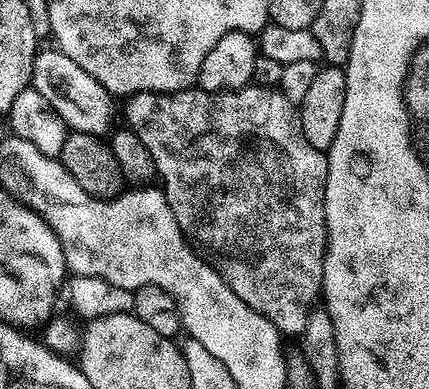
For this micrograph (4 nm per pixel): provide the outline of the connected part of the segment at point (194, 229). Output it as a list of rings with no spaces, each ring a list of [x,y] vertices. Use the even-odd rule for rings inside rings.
[[[250,84],[242,90],[222,92],[204,100],[206,102],[202,110],[197,102],[189,106],[190,130],[182,129],[180,125],[173,129],[173,146],[164,146],[161,138],[157,138],[157,143],[152,147],[153,165],[159,175],[159,182],[161,178],[160,185],[164,189],[167,204],[172,208],[175,220],[185,234],[186,242],[219,272],[219,276],[229,285],[231,292],[235,292],[235,296],[243,300],[243,304],[261,313],[282,335],[304,335],[309,315],[313,313],[323,294],[325,249],[329,247],[329,233],[325,227],[325,185],[329,175],[329,159],[324,151],[316,150],[303,136],[298,107],[291,100],[287,100],[287,96],[283,96],[280,89]]]

